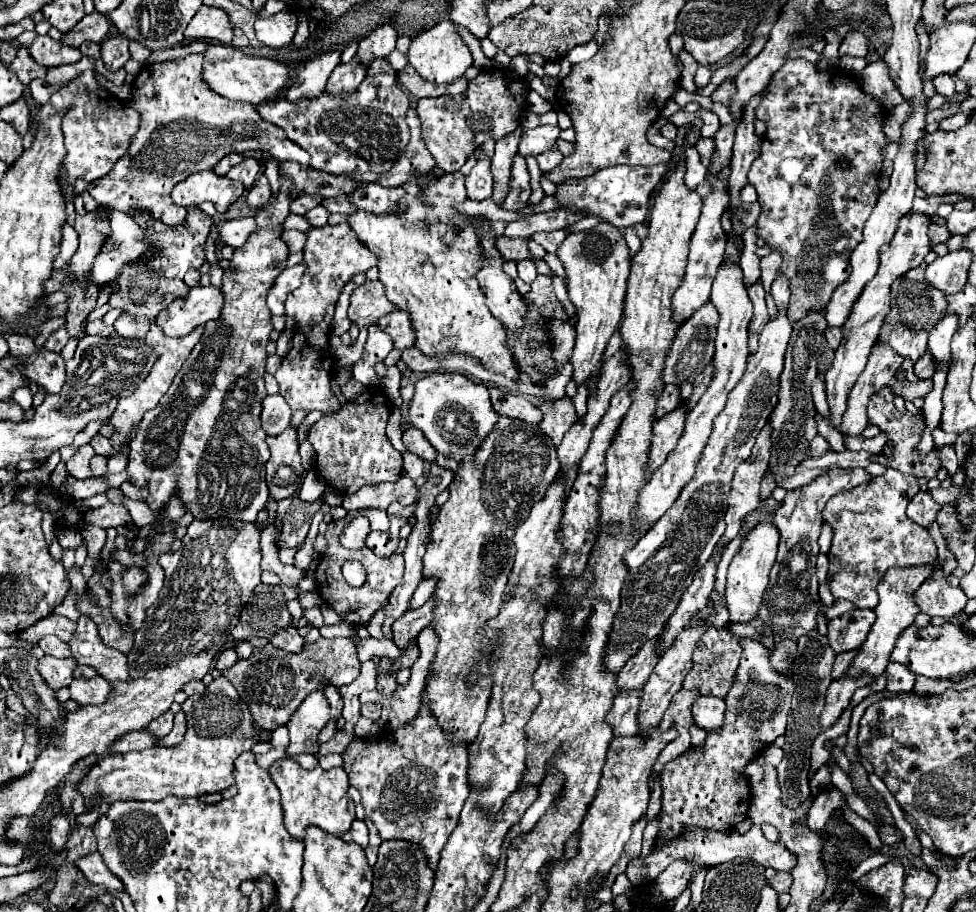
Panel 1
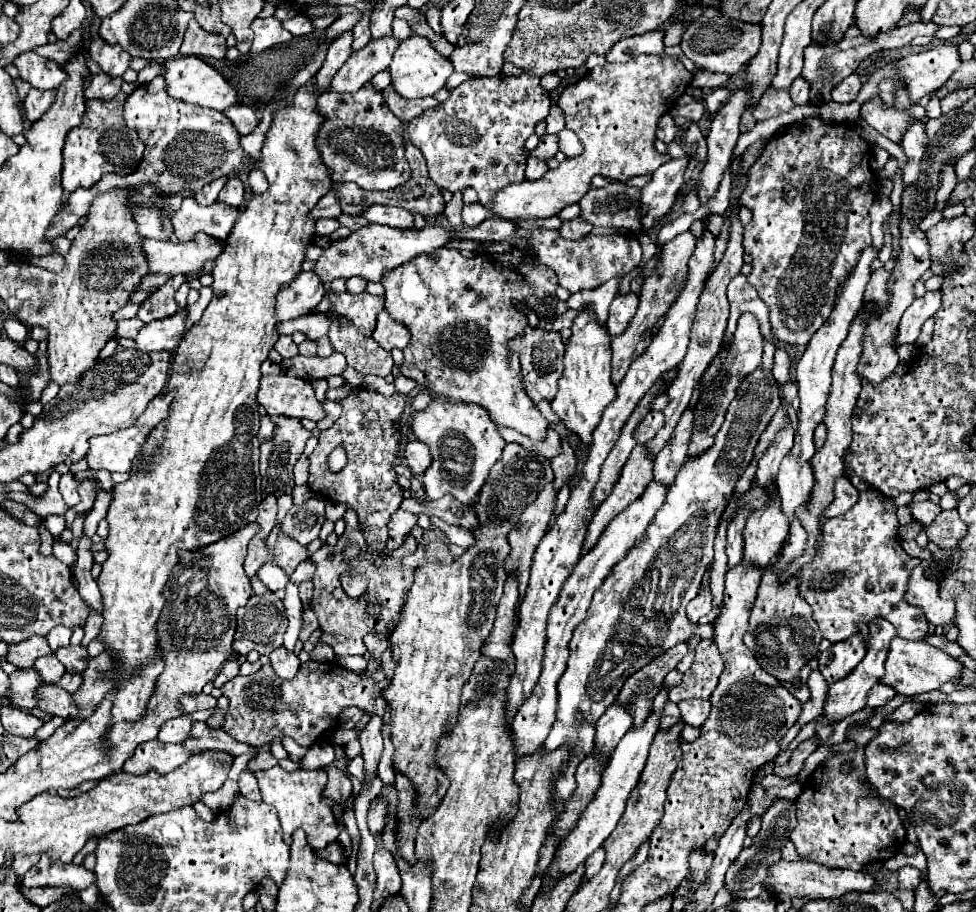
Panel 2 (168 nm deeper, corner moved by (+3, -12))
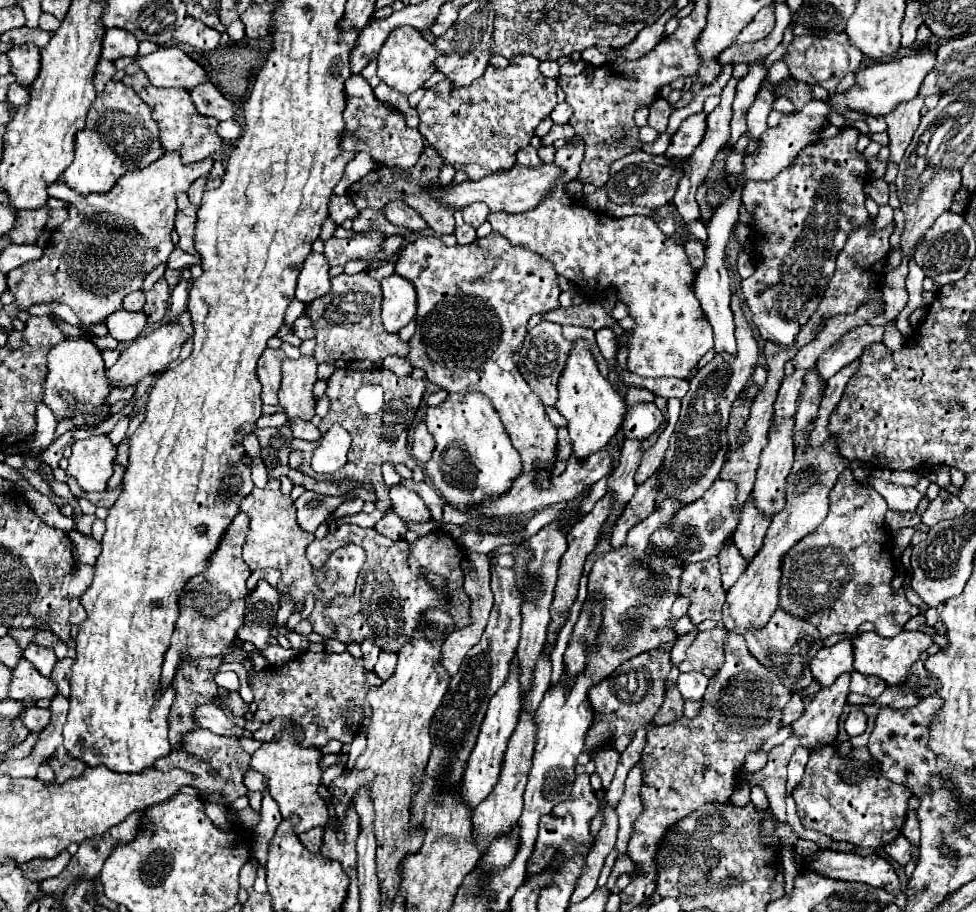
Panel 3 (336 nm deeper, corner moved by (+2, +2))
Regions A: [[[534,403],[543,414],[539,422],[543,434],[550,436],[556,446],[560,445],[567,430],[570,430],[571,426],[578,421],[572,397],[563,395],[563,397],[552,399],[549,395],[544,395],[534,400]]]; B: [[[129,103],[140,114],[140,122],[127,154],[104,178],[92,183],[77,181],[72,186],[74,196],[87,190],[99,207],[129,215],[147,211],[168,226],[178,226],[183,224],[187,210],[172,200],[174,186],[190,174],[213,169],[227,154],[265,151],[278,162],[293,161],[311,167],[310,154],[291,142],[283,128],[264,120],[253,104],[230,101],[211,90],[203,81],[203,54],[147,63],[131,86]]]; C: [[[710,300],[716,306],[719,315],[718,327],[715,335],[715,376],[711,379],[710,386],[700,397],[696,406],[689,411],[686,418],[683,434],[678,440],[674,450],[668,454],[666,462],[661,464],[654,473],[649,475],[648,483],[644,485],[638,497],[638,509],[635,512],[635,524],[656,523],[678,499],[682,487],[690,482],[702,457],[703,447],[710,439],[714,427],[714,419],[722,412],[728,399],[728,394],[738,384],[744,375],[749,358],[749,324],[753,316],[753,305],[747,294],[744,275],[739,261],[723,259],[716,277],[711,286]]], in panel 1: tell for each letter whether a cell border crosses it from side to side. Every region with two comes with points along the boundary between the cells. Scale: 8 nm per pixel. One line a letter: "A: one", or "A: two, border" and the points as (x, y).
A: one
B: one
C: one

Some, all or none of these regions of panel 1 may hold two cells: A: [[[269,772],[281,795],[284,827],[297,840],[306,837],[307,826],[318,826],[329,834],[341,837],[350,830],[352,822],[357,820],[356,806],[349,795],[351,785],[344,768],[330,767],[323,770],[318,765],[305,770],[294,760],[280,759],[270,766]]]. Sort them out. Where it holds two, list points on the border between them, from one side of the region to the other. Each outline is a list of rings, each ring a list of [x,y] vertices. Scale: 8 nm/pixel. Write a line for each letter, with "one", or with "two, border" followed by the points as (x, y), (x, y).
A: one

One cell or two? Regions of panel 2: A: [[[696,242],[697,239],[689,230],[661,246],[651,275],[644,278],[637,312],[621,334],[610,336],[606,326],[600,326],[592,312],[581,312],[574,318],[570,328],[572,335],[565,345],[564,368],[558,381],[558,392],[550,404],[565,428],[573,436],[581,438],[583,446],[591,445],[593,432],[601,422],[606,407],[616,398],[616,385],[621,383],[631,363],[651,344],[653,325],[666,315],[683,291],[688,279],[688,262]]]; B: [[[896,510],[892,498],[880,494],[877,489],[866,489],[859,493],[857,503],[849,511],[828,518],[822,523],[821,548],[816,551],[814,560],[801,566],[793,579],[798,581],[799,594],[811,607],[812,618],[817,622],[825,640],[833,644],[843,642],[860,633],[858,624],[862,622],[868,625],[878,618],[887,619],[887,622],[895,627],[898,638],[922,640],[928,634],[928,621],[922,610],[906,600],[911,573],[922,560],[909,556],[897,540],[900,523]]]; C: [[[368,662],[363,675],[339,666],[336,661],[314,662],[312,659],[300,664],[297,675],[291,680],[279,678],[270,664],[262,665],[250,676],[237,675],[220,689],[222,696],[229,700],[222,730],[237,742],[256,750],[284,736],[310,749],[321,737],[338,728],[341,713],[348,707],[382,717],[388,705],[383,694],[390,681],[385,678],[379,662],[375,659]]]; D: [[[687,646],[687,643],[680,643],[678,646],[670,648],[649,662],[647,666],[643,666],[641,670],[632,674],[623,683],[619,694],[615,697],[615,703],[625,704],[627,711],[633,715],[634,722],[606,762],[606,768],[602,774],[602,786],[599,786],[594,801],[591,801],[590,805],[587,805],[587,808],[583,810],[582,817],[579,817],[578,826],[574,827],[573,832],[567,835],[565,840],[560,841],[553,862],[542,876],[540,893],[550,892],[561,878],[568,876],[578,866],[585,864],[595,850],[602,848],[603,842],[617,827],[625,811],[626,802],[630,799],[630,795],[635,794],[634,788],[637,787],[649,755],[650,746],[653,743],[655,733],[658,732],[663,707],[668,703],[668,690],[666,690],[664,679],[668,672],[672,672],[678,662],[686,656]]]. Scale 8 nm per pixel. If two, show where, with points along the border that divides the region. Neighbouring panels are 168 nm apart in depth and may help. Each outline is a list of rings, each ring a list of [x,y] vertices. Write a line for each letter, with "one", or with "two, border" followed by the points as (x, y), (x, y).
A: two, border (611, 336), (610, 377), (615, 385)
B: one
C: one
D: two, border (664, 686), (654, 696), (651, 710), (647, 716), (639, 725), (632, 726)

